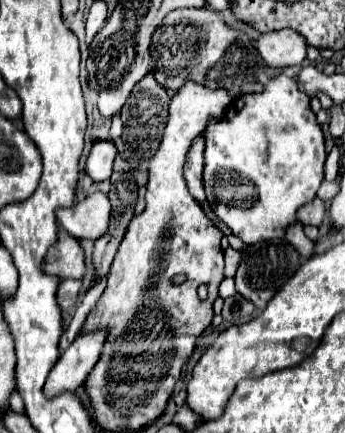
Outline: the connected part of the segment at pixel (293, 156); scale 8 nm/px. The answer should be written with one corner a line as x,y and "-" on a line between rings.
279,73
263,85
261,93
245,93
231,101
221,121
205,133
205,169
203,183
207,203
213,213
239,237
245,245
255,245
269,239
285,239
287,227
297,223
297,211
315,199
319,185
323,183
325,135
311,111
309,97
299,93
297,79

